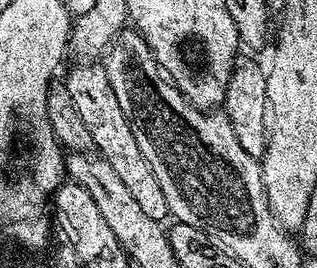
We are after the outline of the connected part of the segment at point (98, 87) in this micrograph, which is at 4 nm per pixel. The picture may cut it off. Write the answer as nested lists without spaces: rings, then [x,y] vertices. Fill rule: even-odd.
[[[95,62],[83,63],[87,64],[77,65],[67,76],[67,96],[71,99],[84,130],[99,147],[98,155],[107,160],[113,170],[117,170],[117,178],[125,182],[129,194],[133,194],[133,199],[141,205],[143,213],[149,214],[149,218],[154,220],[166,221],[169,213],[161,182],[157,182],[157,174],[153,174],[149,162],[145,162],[145,154],[141,154],[137,146],[137,138],[133,138],[133,130],[121,110],[121,102],[117,102],[117,94],[113,94],[109,86],[107,68],[98,68]]]

